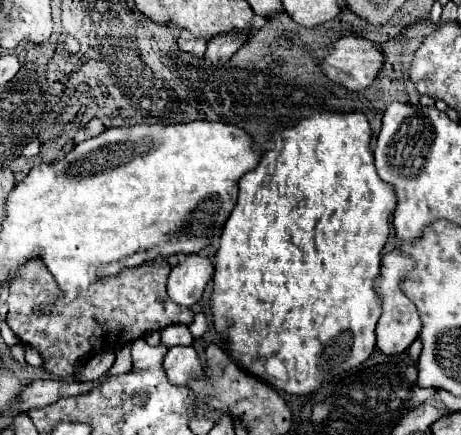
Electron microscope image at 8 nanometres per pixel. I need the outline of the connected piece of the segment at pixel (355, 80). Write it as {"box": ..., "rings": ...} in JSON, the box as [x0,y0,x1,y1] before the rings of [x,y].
{"box":[321,36,383,90],"rings":[[[347,36],[329,44],[323,52],[321,70],[333,82],[349,90],[365,90],[383,66],[379,48],[357,36]]]}

